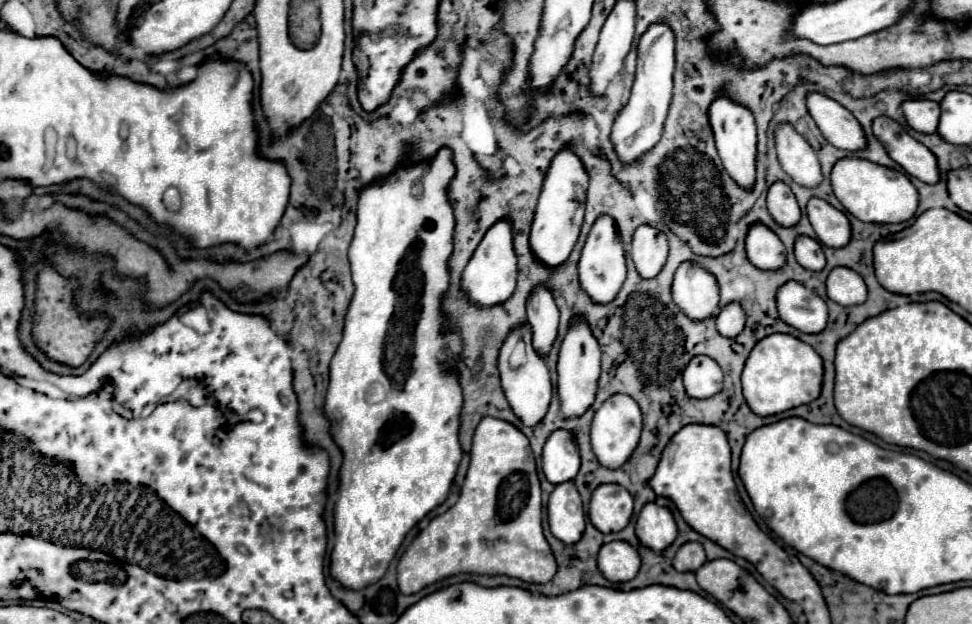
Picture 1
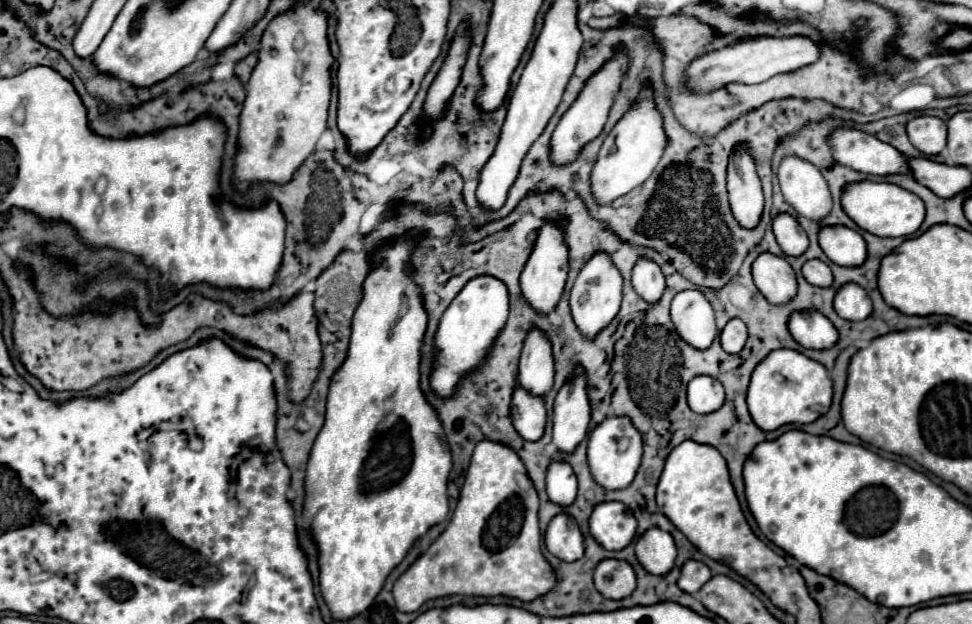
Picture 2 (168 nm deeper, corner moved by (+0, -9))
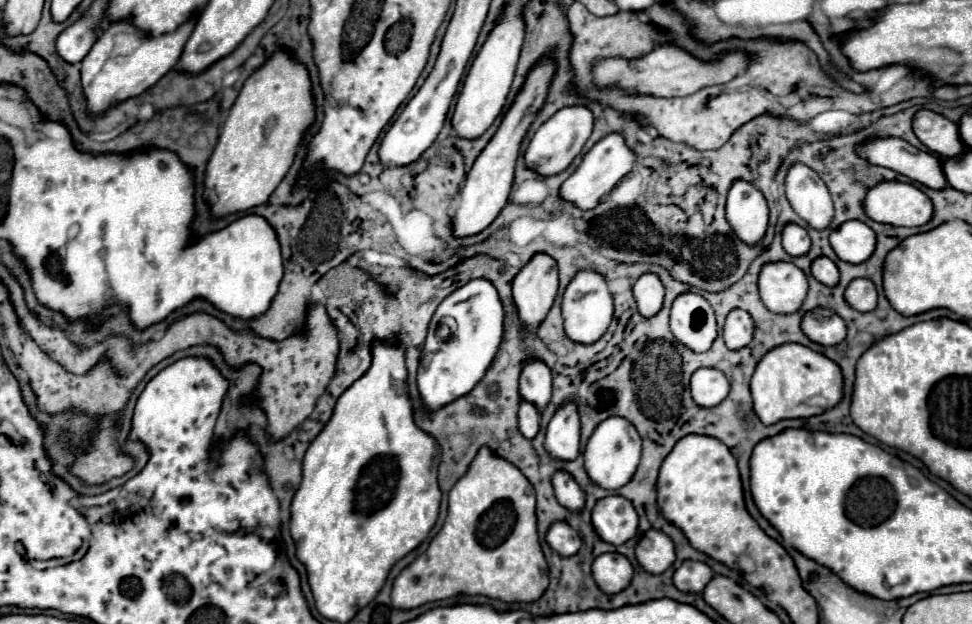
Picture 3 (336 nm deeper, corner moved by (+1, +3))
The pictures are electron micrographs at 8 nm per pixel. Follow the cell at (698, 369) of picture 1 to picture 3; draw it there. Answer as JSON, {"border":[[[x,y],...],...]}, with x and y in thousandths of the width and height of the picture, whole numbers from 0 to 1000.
{"border":[[[718,591],[712,601],[710,627],[720,652],[737,652],[749,636],[751,614],[739,591]]]}

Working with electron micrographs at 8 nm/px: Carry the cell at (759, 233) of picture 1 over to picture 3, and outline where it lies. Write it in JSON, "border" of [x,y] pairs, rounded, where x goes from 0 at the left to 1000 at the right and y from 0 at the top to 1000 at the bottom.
{"border":[[[790,421],[782,434],[782,479],[794,498],[802,505],[819,502],[831,470],[831,447],[817,421]]]}

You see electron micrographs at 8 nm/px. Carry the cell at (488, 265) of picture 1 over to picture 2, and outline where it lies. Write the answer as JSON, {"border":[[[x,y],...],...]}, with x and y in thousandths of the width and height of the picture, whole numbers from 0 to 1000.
{"border":[[[493,441],[480,450],[480,457],[472,466],[472,473],[464,482],[460,498],[452,514],[452,527],[448,537],[450,572],[443,598],[443,620],[454,633],[462,636],[468,627],[472,604],[489,591],[499,579],[501,559],[507,543],[517,527],[524,505],[524,463],[522,457],[507,441]]]}

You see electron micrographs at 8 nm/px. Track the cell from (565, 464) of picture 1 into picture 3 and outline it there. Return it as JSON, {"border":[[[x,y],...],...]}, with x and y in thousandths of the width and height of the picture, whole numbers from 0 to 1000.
{"border":[[[574,755],[568,768],[570,787],[572,787],[572,800],[578,813],[595,822],[601,816],[601,787],[595,780],[595,774],[584,761]]]}

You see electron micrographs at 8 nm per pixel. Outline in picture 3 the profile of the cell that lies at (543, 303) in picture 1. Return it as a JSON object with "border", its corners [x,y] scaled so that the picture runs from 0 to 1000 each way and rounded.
{"border":[[[543,579],[535,601],[535,633],[539,643],[551,649],[556,659],[568,636],[568,601],[556,579]]]}

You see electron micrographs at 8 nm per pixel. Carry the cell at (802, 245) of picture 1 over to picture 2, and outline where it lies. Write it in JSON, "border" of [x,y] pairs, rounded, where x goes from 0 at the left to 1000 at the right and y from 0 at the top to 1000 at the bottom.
{"border":[[[843,415],[828,418],[828,425],[826,425],[826,444],[834,457],[841,457],[841,460],[853,460],[857,454],[855,431],[847,418],[843,418]]]}

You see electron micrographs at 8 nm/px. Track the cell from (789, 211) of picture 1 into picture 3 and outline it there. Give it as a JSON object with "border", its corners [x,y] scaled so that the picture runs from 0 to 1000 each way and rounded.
{"border":[[[811,357],[805,370],[805,393],[809,399],[811,409],[815,412],[825,412],[833,402],[833,380],[831,380],[831,370],[823,361],[817,361],[817,357]]]}

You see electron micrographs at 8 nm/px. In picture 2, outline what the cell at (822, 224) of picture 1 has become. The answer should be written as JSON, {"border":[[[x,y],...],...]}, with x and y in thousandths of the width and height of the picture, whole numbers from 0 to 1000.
{"border":[[[851,361],[843,370],[843,393],[847,405],[865,428],[880,428],[892,415],[888,380],[867,361]]]}

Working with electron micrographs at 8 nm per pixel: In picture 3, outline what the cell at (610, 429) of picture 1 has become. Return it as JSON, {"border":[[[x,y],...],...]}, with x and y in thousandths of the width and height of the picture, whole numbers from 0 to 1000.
{"border":[[[628,668],[623,675],[619,675],[619,681],[615,681],[615,688],[611,688],[609,700],[605,704],[605,713],[601,720],[601,752],[605,758],[605,764],[617,777],[619,784],[638,784],[642,780],[650,761],[654,758],[654,748],[658,742],[658,697],[654,691],[654,684],[640,671],[640,668]]]}

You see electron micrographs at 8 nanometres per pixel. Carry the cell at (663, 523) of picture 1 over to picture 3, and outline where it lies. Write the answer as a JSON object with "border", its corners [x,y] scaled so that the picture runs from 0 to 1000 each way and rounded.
{"border":[[[675,848],[667,851],[663,864],[654,877],[654,896],[663,909],[663,915],[671,921],[683,918],[695,896],[693,889],[693,870],[687,857],[677,854]]]}

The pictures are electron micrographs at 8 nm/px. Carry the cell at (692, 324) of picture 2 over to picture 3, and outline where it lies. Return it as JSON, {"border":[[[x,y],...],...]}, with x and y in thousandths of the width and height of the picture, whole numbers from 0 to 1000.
{"border":[[[704,470],[695,476],[689,498],[689,530],[695,546],[710,563],[724,566],[737,543],[737,511],[730,486],[716,473]]]}

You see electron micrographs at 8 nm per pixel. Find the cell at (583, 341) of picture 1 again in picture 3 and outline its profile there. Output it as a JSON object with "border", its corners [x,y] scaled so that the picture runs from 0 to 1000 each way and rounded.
{"border":[[[591,646],[578,649],[568,668],[560,720],[566,732],[574,739],[591,739],[597,726],[597,675],[595,662],[591,662]]]}

